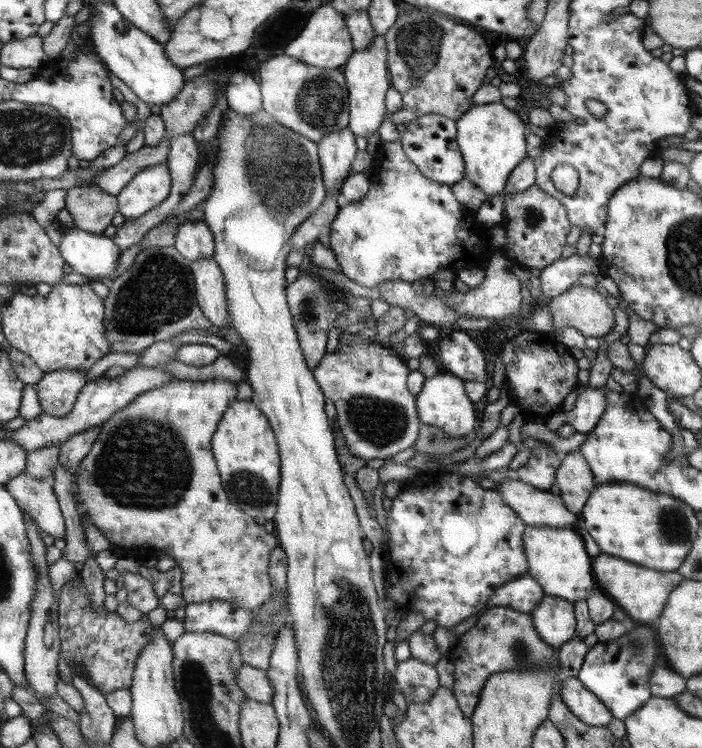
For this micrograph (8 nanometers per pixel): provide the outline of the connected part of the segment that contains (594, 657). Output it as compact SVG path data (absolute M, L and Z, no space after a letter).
M635 626L635 630L626 631L616 640L595 643L584 656L577 680L581 681L589 692L609 709L613 719L623 720L633 712L640 710L652 698L649 679L652 678L653 662L657 658L657 640L655 632L647 626Z

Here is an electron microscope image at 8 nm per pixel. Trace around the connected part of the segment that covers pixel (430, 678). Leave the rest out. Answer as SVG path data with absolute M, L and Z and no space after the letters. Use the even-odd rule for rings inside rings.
M411 657L396 663L392 680L406 702L427 703L437 691L435 667Z

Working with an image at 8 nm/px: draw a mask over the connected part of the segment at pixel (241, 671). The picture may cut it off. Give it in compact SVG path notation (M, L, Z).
M241 665L237 669L237 684L247 699L265 704L272 702L273 688L269 684L265 671L257 670L249 665Z

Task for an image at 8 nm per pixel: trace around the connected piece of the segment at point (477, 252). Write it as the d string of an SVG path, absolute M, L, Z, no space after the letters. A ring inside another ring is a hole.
M381 140L379 148L377 148L377 154L375 154L375 159L373 160L373 168L371 168L371 174L368 176L368 181L369 188L365 193L365 196L363 196L361 200L357 200L357 202L351 202L351 204L339 207L337 214L335 214L335 218L333 218L334 220L330 225L331 232L329 233L329 245L336 256L336 262L341 269L340 272L347 276L349 280L355 282L355 284L363 286L363 288L377 288L379 283L389 280L412 283L413 280L429 277L431 274L439 272L439 270L450 270L451 272L456 273L458 270L461 270L461 268L480 268L480 265L489 259L488 254L486 253L486 250L488 250L487 242L489 241L486 232L488 227L476 224L475 212L463 208L463 206L457 202L456 198L453 196L450 185L439 184L429 180L428 177L425 177L420 172L420 169L405 156L403 145L399 140L397 140L397 142L383 142L383 140Z

